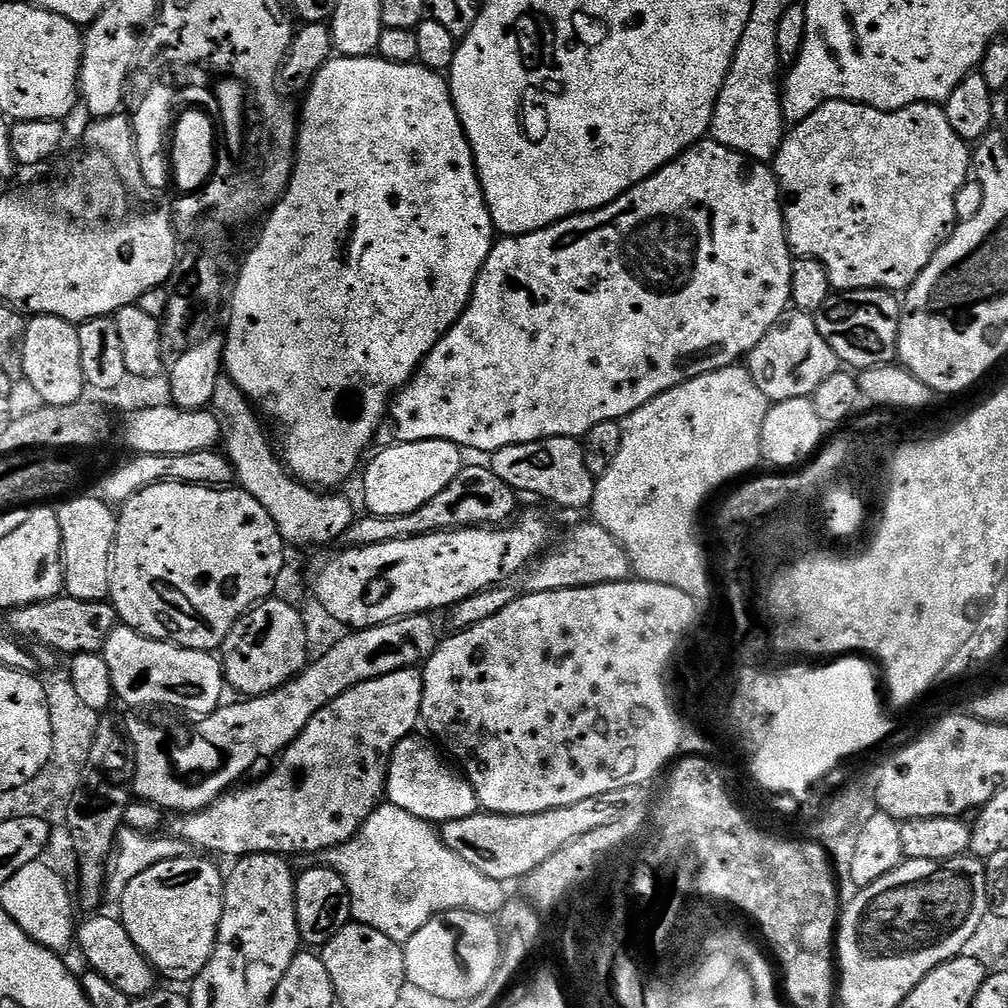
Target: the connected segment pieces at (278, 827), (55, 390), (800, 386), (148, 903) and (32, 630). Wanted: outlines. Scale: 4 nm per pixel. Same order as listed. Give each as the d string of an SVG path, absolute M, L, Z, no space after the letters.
M415 667L403 668L394 674L386 674L382 678L367 680L350 690L346 690L346 694L334 698L334 702L330 702L322 710L318 710L318 714L314 714L314 718L306 726L306 730L302 730L300 737L289 748L284 749L282 755L275 761L275 764L277 763L276 769L265 780L260 780L257 784L248 784L245 788L240 788L241 786L233 787L231 790L217 795L213 799L216 801L213 802L212 800L208 802L204 808L192 810L187 814L181 815L184 817L176 824L175 835L189 845L195 846L195 844L198 844L202 847L199 849L205 850L207 853L216 854L212 852L221 852L224 856L232 856L231 858L249 856L255 852L275 852L277 854L289 854L288 852L320 852L320 854L324 854L330 848L337 848L339 844L345 844L363 826L366 818L370 818L373 810L385 799L388 786L388 763L392 757L394 746L402 738L413 735L421 723L420 711L422 710L423 689L424 673L419 667Z
M32 316L24 339L24 378L41 396L45 405L70 406L82 400L86 392L82 374L82 350L78 347L78 327L68 320L53 316Z
M788 310L765 334L762 342L758 342L758 346L754 346L754 350L748 353L746 367L754 378L758 390L762 390L762 394L766 394L769 402L775 402L803 396L811 397L812 392L818 390L818 386L822 386L822 382L826 382L826 378L830 378L830 374L841 371L842 365L840 359L834 354L834 350L830 350L830 342L826 342L826 338L822 338L822 334L818 334L815 315L799 310Z
M189 854L173 860L159 860L150 870L138 874L119 897L119 919L134 938L138 950L161 977L187 985L210 962L218 938L224 909L225 873L207 855Z
M61 594L55 600L45 600L43 604L27 604L24 608L15 609L9 616L12 616L8 620L9 633L19 634L25 641L41 640L46 647L65 652L68 658L83 652L103 653L106 638L118 624L116 609L111 603L75 600L67 594Z

